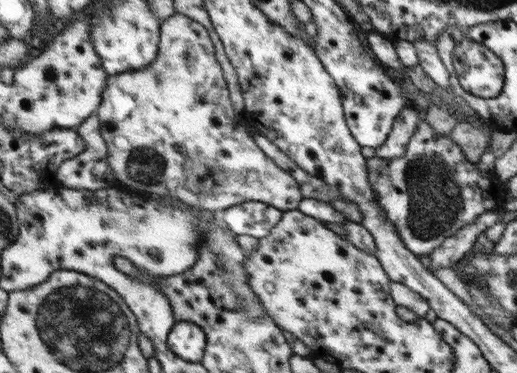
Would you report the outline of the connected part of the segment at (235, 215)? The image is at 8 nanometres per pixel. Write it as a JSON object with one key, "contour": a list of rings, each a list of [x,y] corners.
{"contour":[[[246,201],[232,205],[216,214],[224,221],[234,235],[251,235],[260,238],[280,220],[282,211],[261,203],[260,201]]]}

